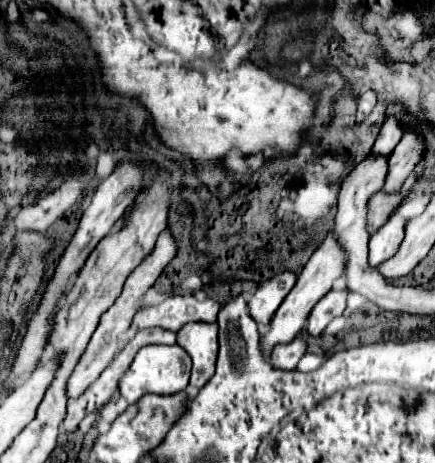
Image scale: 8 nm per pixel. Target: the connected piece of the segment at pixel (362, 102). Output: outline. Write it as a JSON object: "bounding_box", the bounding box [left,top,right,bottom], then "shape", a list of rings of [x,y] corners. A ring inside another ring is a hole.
{"bounding_box":[357,92,377,122],"shape":[[[363,92],[359,98],[357,98],[357,122],[361,122],[371,110],[373,110],[373,106],[377,104],[377,96],[375,96],[375,92]]]}

